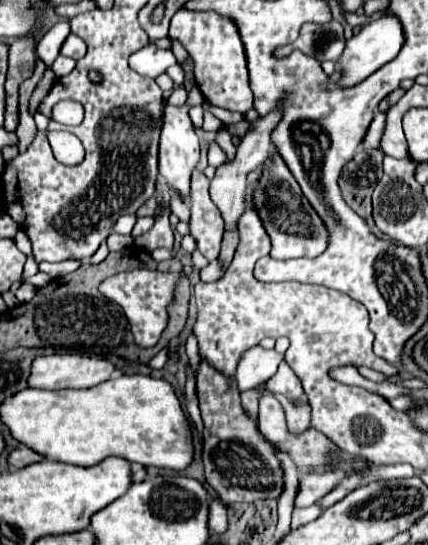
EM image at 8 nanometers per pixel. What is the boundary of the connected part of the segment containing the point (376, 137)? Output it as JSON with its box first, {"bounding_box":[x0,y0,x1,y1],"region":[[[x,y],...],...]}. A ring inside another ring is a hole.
{"bounding_box":[363,112,385,148],"region":[[[377,112],[363,140],[364,148],[368,148],[368,147],[374,148],[377,146],[377,144],[380,144],[381,132],[383,132],[384,127],[385,127],[385,114],[381,114],[381,112]]]}

